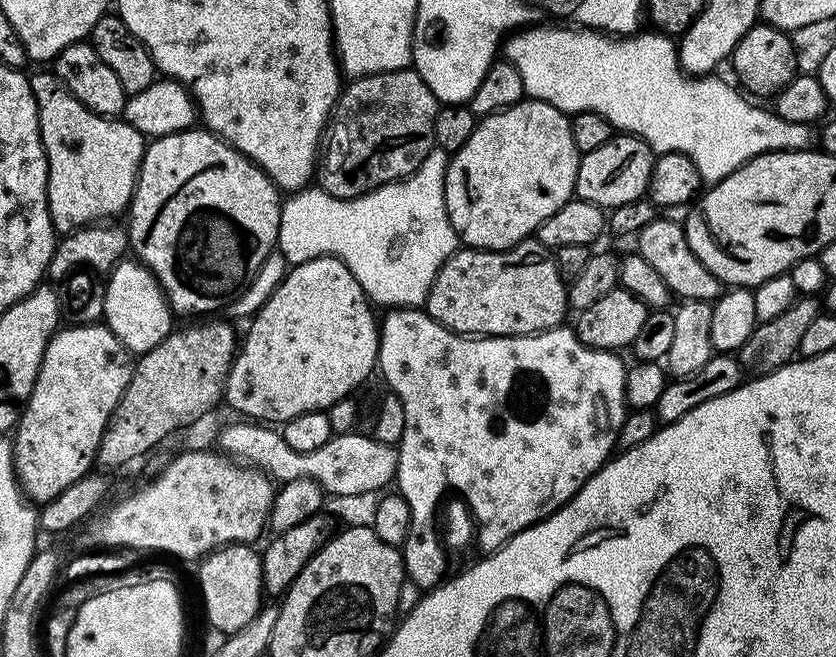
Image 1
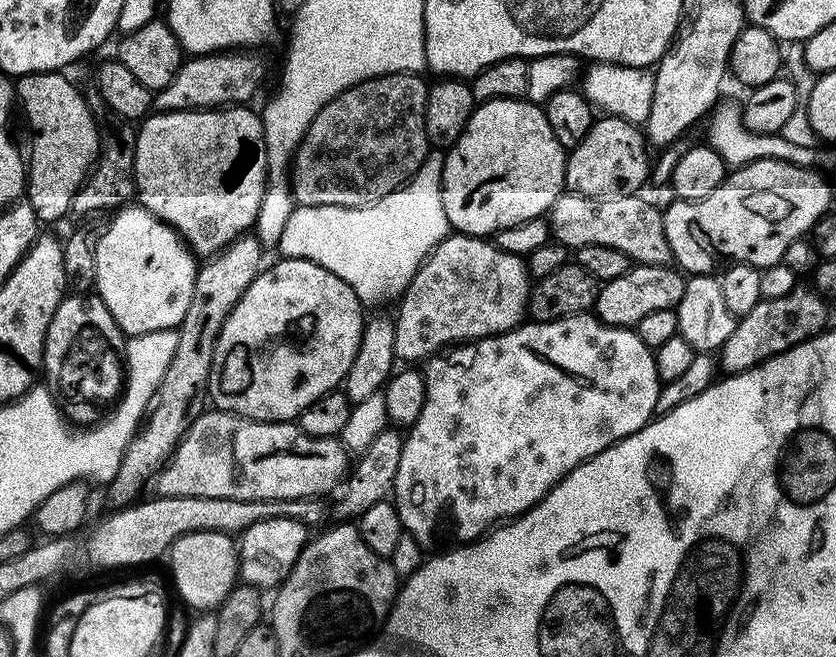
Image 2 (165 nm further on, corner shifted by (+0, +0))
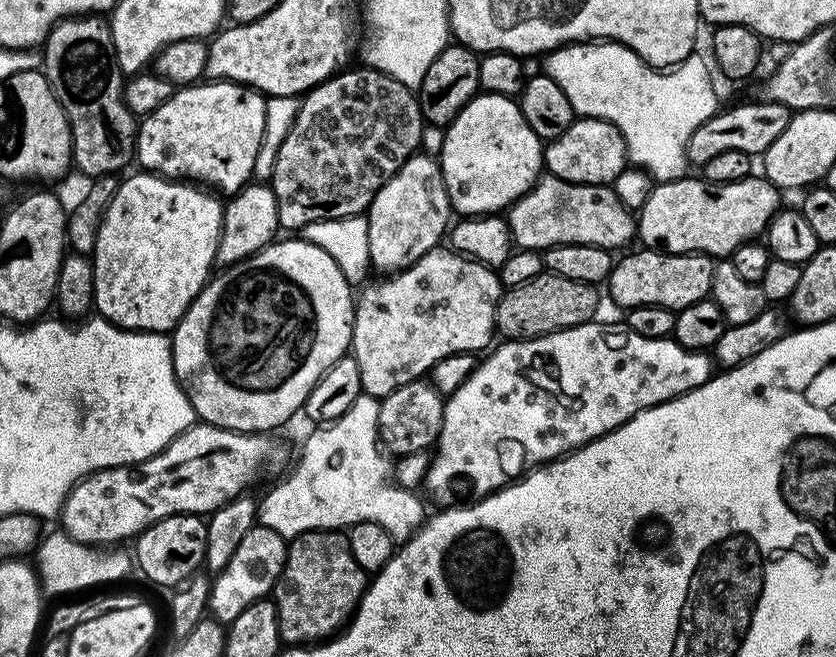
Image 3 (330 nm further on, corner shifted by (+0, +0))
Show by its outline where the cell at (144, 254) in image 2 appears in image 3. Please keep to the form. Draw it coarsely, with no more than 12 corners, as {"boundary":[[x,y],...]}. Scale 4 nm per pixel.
{"boundary":[[147,170],[104,211],[94,308],[168,334],[210,279],[224,204]]}

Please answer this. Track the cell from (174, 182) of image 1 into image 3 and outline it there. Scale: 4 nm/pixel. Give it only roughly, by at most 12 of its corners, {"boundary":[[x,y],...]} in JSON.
{"boundary":[[230,80],[139,121],[141,169],[220,194],[253,179],[267,99]]}

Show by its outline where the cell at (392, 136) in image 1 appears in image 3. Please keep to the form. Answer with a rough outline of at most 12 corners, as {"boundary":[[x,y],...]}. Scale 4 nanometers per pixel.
{"boundary":[[377,68],[309,92],[270,181],[281,229],[367,213],[417,155],[417,93]]}

